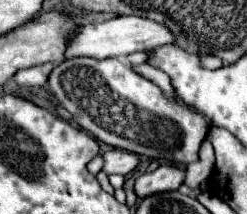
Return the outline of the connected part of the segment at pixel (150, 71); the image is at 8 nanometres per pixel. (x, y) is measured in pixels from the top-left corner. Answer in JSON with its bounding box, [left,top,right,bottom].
[134,63,175,98]

